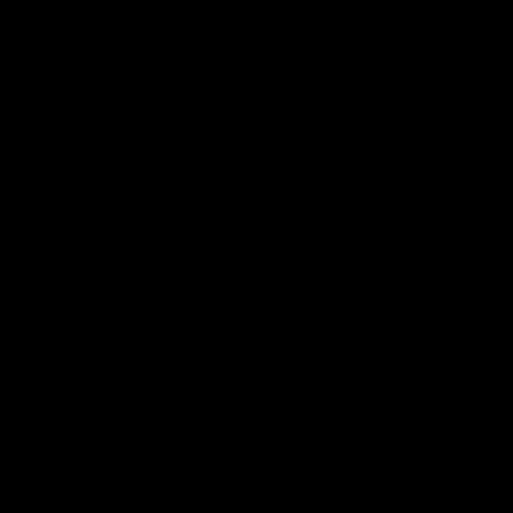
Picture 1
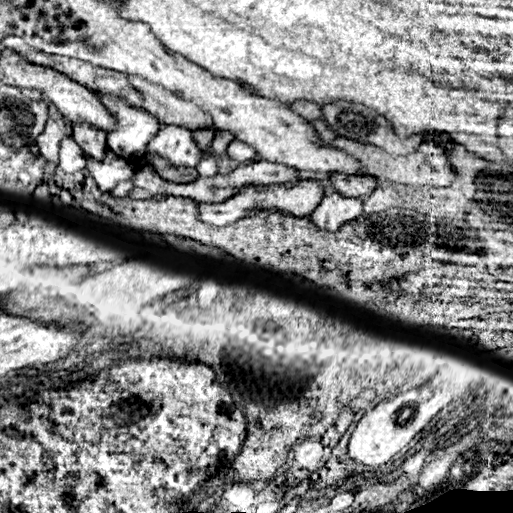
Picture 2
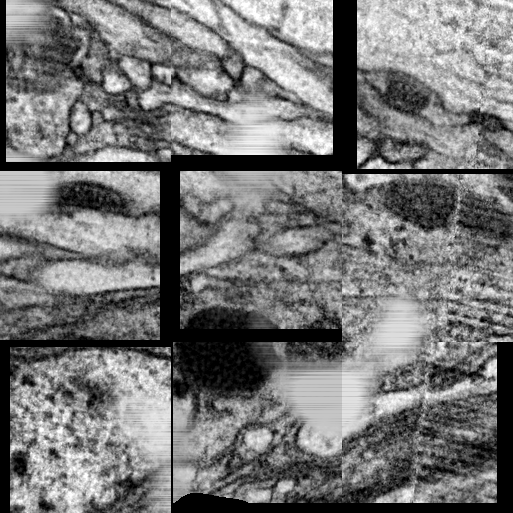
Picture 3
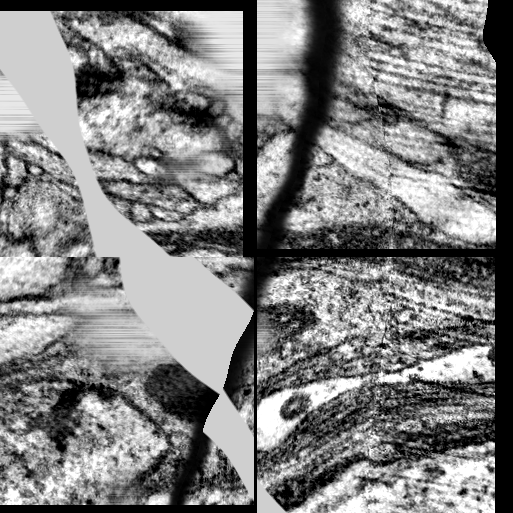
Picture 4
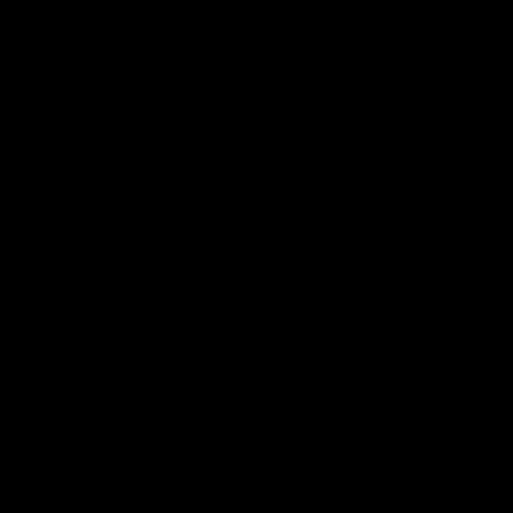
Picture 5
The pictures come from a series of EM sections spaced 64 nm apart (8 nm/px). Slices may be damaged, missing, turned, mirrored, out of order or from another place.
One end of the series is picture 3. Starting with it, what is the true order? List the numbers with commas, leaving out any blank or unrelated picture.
3, 2, 4

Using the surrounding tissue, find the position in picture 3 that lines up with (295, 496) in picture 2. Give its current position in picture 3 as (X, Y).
(239, 475)

